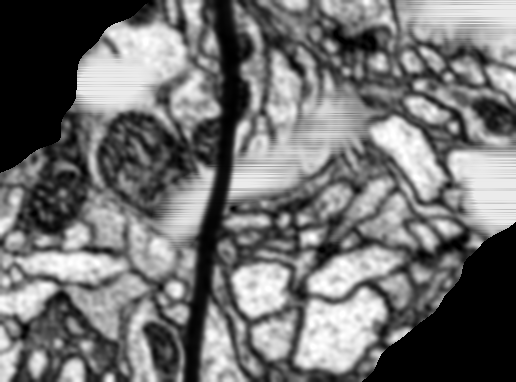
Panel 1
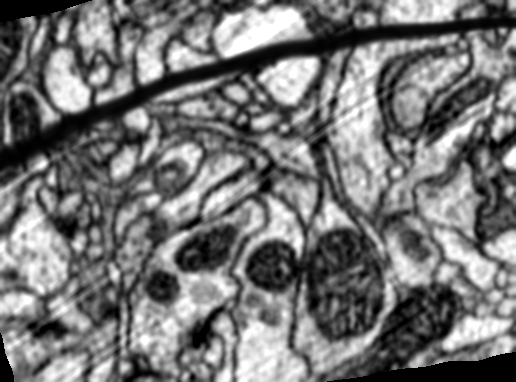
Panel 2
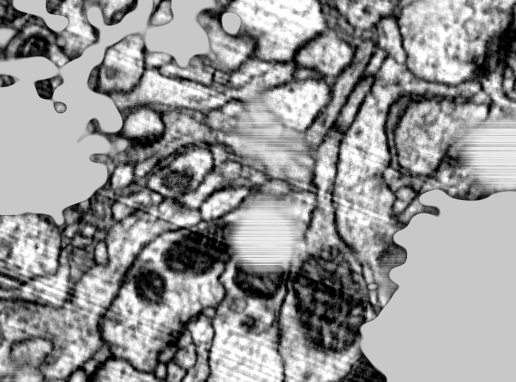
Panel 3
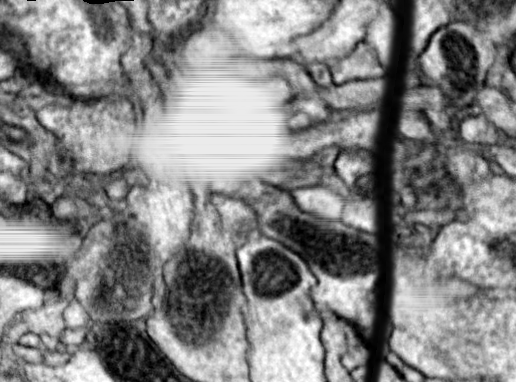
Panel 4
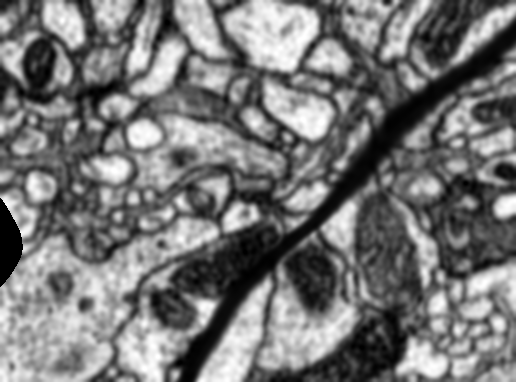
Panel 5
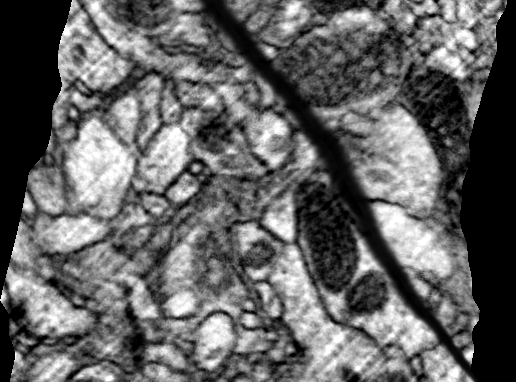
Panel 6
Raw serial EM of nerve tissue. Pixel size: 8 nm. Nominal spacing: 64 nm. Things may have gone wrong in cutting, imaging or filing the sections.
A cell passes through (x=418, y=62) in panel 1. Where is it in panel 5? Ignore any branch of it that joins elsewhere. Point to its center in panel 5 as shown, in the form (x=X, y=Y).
(x=40, y=185)

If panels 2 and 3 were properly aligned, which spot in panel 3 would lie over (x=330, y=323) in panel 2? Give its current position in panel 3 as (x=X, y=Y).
(x=309, y=340)

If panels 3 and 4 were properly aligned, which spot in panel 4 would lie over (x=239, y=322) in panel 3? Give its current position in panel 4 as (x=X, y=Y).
(x=293, y=322)

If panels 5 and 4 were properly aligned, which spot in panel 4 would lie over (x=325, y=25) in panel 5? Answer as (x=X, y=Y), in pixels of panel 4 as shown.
(x=221, y=9)

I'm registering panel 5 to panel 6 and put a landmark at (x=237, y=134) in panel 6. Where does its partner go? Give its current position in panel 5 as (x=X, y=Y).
(x=324, y=170)

